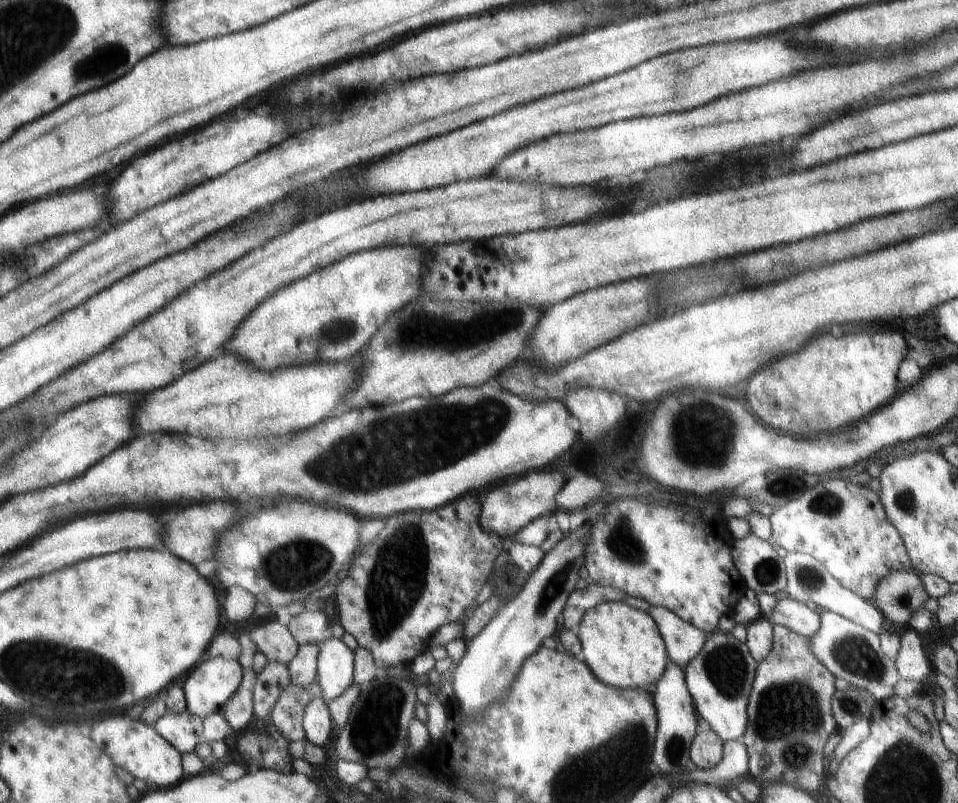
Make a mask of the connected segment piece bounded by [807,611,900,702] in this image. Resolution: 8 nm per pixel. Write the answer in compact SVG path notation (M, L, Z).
M834 611L820 615L820 628L816 635L807 639L812 654L835 678L844 678L853 687L864 688L878 702L894 695L894 686L900 679L892 662L881 649L882 637L862 625L840 616Z

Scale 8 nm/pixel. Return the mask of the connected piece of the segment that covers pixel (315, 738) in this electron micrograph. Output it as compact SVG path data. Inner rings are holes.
M316 693L307 704L303 714L303 728L306 730L307 742L314 746L322 747L330 738L334 726L327 703L319 693Z

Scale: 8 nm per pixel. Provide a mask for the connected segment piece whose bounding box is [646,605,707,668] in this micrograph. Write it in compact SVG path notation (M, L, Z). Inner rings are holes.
M650 605L646 612L658 627L670 661L684 668L702 650L705 634L667 608Z

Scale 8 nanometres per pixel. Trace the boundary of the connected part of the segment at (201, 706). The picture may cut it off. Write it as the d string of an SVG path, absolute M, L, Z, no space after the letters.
M225 656L208 657L199 664L184 682L183 691L187 700L187 711L201 718L222 711L223 706L239 690L243 682L245 670L238 660L228 660Z

